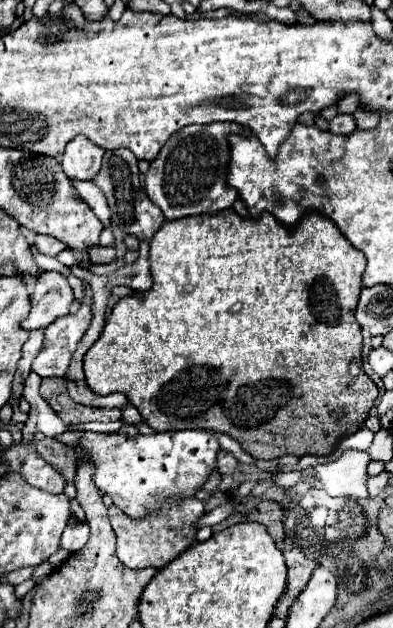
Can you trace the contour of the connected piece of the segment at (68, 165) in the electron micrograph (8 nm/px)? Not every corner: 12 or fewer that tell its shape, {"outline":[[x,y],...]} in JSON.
{"outline":[[84,135],[66,145],[62,169],[90,181],[104,151]]}

